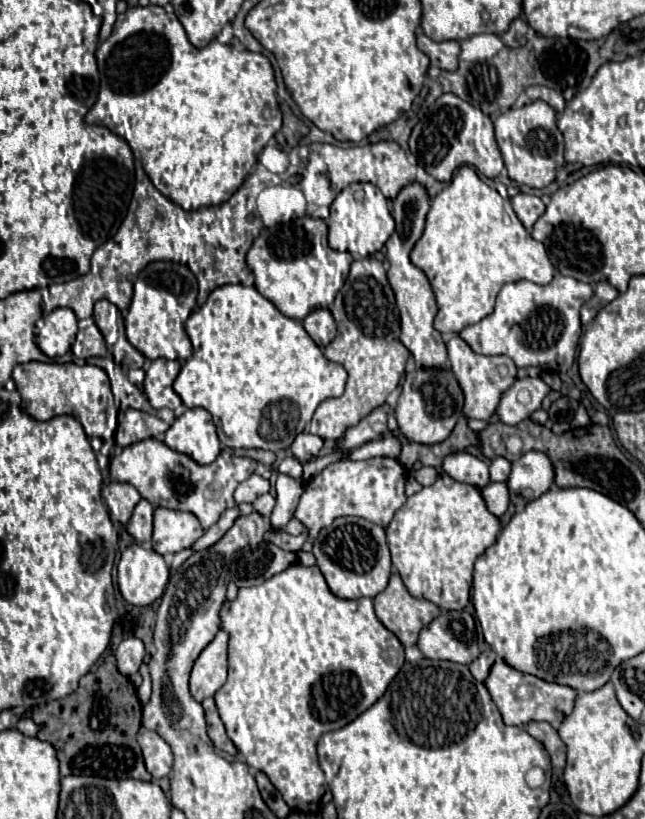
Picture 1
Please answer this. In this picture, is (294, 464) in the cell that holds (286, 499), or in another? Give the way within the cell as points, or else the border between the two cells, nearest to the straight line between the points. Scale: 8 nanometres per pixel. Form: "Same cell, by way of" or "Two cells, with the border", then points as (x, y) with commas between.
Two cells, with the border (276, 472), (285, 473), (286, 475), (290, 475), (290, 477), (302, 478)

